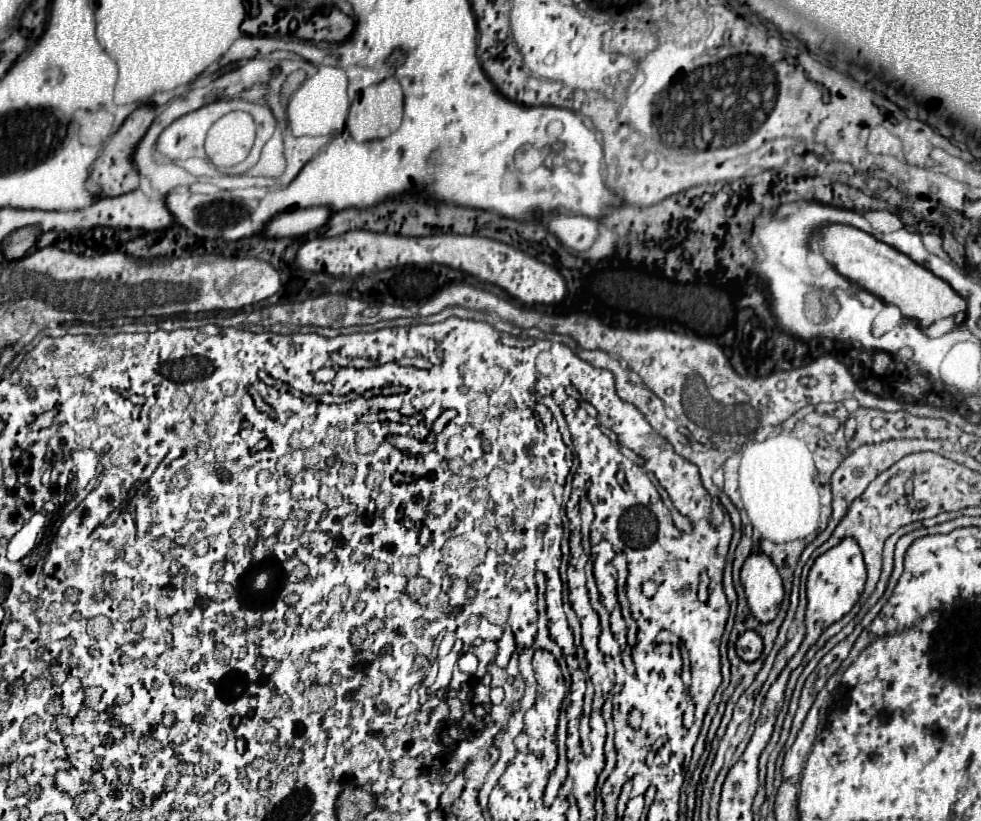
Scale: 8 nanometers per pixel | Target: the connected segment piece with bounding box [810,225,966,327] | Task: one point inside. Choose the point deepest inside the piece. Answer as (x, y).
(879, 268)

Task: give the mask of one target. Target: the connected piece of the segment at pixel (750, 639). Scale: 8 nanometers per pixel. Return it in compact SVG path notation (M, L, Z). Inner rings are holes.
M756 631L742 633L736 641L736 653L740 659L744 659L748 663L758 659L758 655L762 653L762 637Z

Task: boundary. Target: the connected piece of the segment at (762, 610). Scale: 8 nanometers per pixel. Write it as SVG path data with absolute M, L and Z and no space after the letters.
M752 553L742 565L740 581L752 615L762 623L772 621L784 599L784 587L778 569L768 561L768 555Z

